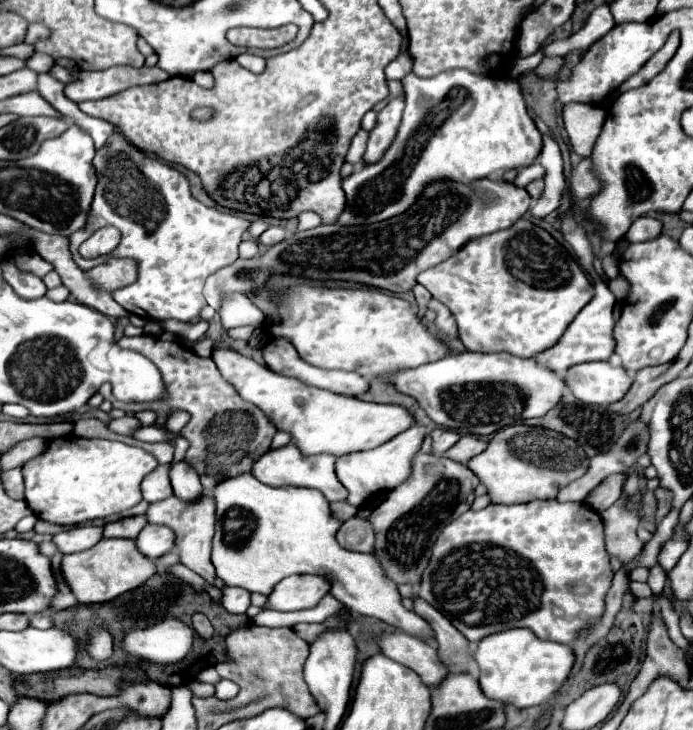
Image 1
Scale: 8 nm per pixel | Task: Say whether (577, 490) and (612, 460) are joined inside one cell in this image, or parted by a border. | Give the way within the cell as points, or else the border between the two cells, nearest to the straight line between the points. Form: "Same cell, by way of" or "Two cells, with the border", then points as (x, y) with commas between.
Same cell, by way of (596, 472)

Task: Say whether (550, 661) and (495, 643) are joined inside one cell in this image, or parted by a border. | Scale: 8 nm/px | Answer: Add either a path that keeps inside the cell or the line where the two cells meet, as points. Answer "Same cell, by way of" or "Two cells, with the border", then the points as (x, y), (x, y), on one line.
Same cell, by way of (520, 656)

